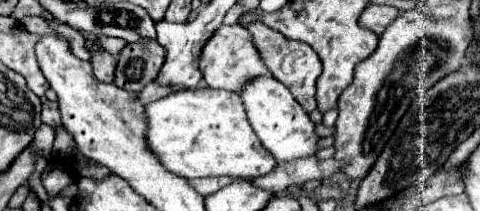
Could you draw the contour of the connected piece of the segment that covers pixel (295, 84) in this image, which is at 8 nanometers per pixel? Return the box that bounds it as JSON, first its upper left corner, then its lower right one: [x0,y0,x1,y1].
[249,22,323,110]

